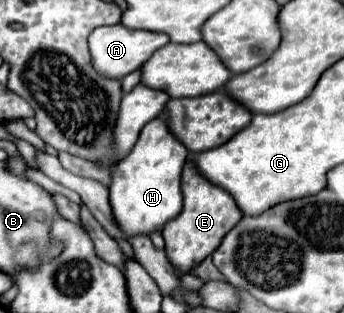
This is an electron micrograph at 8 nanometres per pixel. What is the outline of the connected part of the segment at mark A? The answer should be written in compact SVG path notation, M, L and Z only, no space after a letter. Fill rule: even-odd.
M121 24L115 26L99 26L89 34L89 54L91 64L95 72L103 78L123 78L129 72L135 72L145 60L151 58L155 50L165 46L169 38L159 32L147 32L147 30L129 30Z

